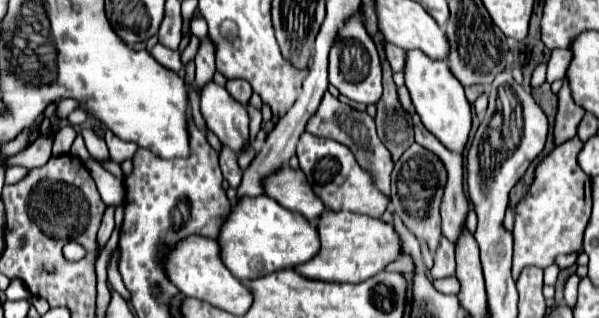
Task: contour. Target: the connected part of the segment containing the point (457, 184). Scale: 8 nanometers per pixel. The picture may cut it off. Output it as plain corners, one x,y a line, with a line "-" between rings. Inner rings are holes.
398,86
398,100
402,104
402,110
410,114
412,118
412,124
414,124
414,134
416,134
416,142
424,148
428,148
430,152
434,152
444,164
446,164
446,170
448,170
448,182
446,182
446,192
444,192
444,200
442,200
442,234
452,242
456,244
462,230
464,230
464,222
466,222
466,214
468,214
468,200
466,200
466,192
464,192
464,162
462,162
462,156
456,154
456,152
450,152
448,148
444,148
444,144
440,144
438,138
430,136
430,132
426,132
426,128
422,128
422,122
418,120
418,114
414,112
414,106
410,104
410,96
406,92
404,86

